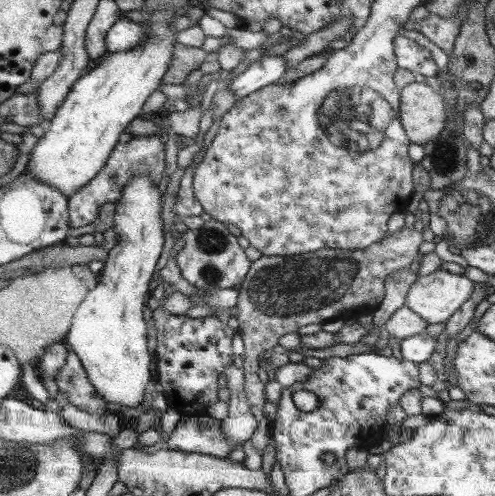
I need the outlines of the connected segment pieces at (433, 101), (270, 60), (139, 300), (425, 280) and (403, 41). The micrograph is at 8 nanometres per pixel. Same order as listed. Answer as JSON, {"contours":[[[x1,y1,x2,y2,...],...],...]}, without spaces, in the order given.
{"contours":[[[412,82,401,92,401,115,396,122,401,126,410,143,426,145,440,136,446,126,446,104,440,93,434,91,426,82]],[[284,55,260,57,248,65,244,72,238,74,229,87,236,100,242,99,265,86,278,82,286,71]],[[139,172,131,180,124,195,116,203,114,226,116,245,109,250,98,285,86,295,84,302,78,307,73,326,70,327,67,346,72,349,84,365,89,379,97,392,105,397,106,402,131,406,136,408,144,398,144,390,150,382,150,354,146,350,146,322,142,318,142,310,148,298,148,286,151,286,152,276,162,256,164,248,164,223,160,214,163,210,162,196,158,186,145,174]],[[438,269,412,284,405,298,405,306,429,324,445,323,473,294,474,284,464,275]],[[400,34,397,36,396,55,398,64,404,70,410,70,414,74,422,74,425,77,438,75,439,70,432,59,432,54,408,37]]]}

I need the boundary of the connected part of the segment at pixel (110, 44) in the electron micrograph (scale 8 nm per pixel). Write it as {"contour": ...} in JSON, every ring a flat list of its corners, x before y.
{"contour":[[122,18,112,25,106,35,106,50,109,52,132,51,150,38,150,30,132,20]]}

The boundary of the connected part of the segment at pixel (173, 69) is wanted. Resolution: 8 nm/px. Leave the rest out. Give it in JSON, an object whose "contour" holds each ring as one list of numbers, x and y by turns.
{"contour":[[178,42,178,48,174,48,174,60,170,62,170,72,166,72,166,84,183,84,188,74,199,69,209,58,203,48,184,46]]}

